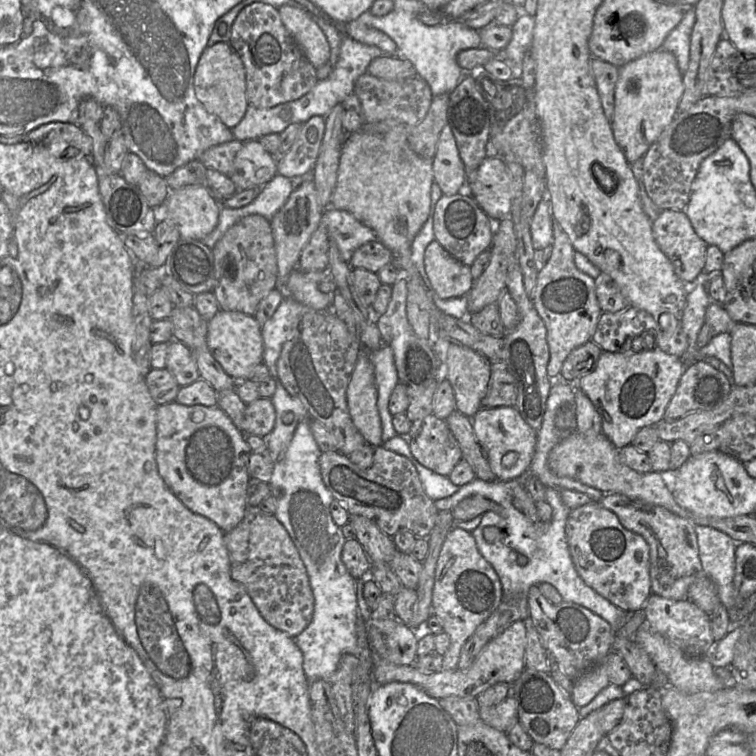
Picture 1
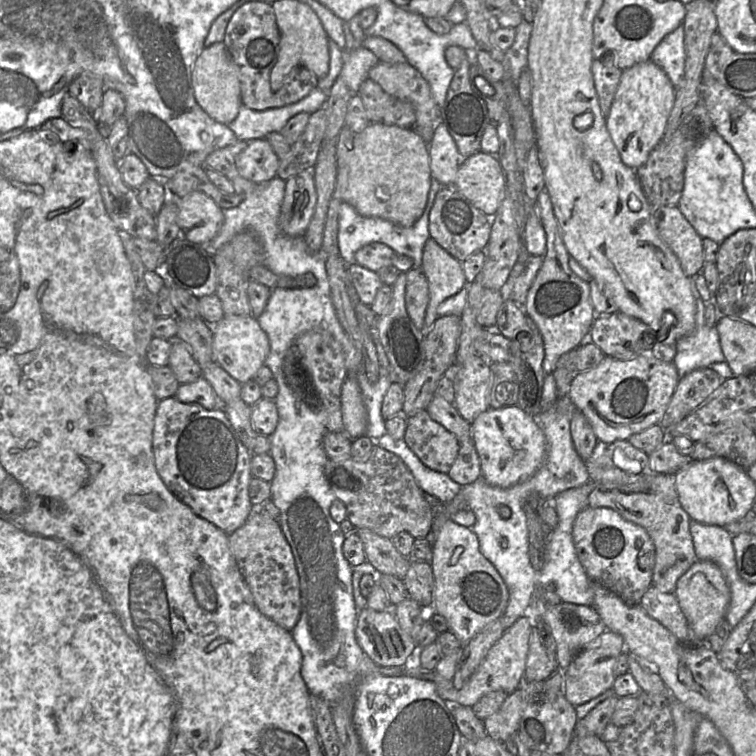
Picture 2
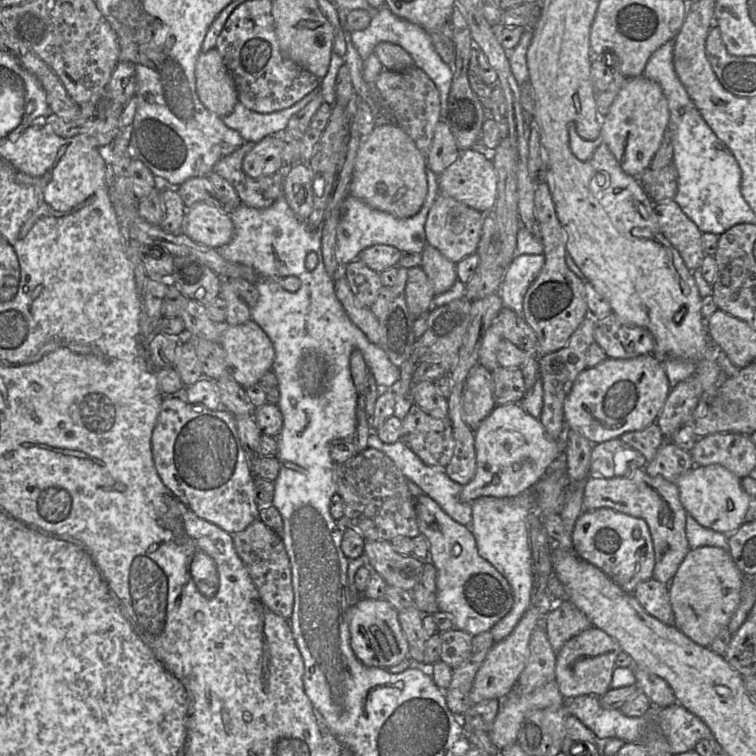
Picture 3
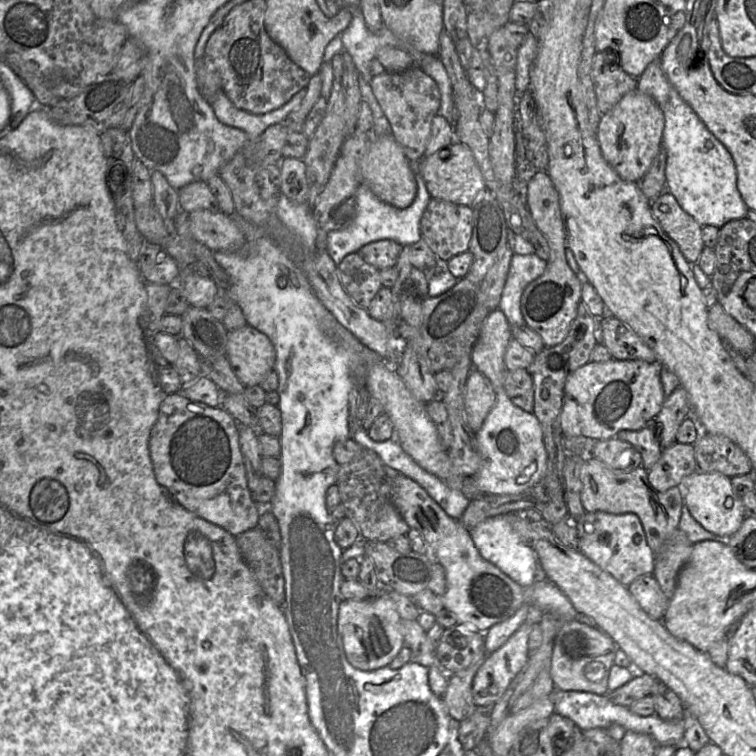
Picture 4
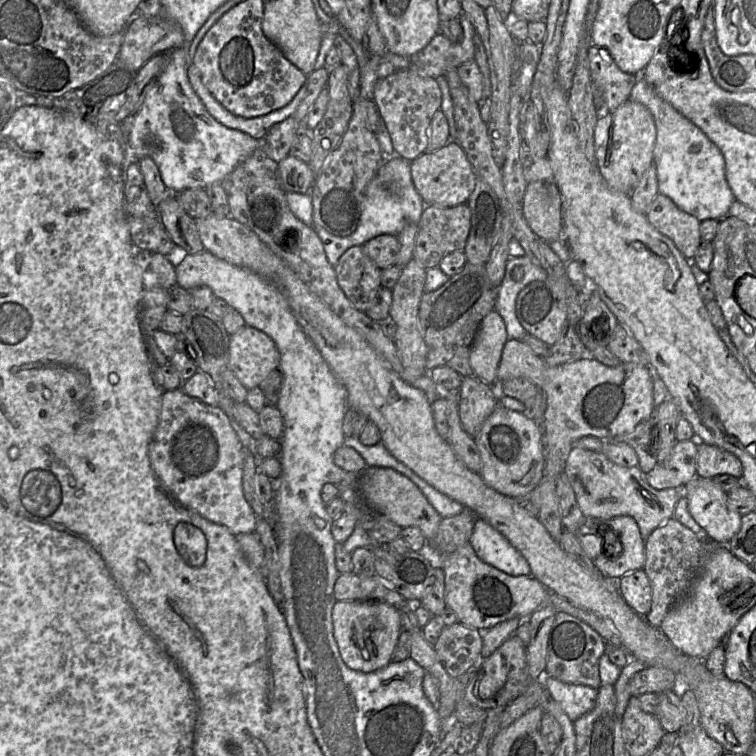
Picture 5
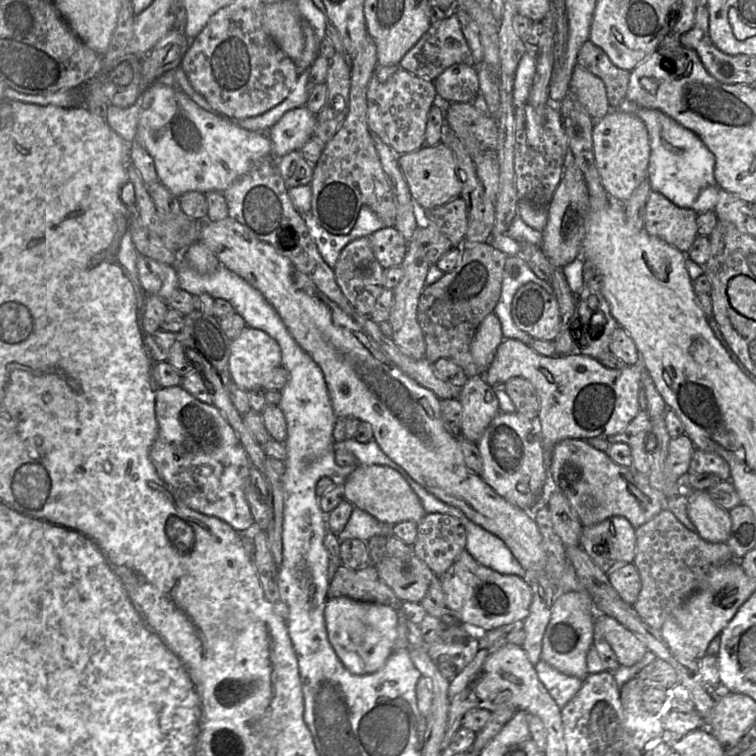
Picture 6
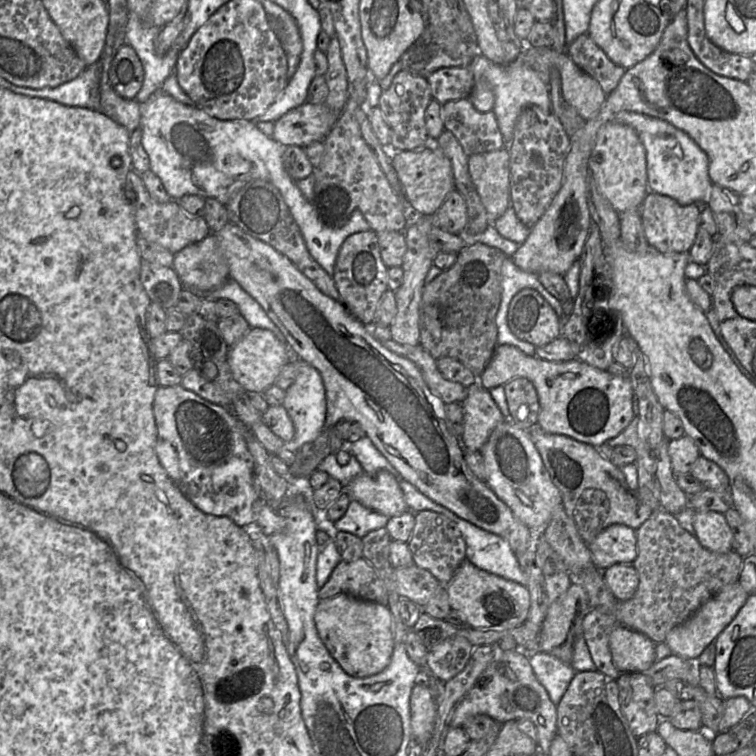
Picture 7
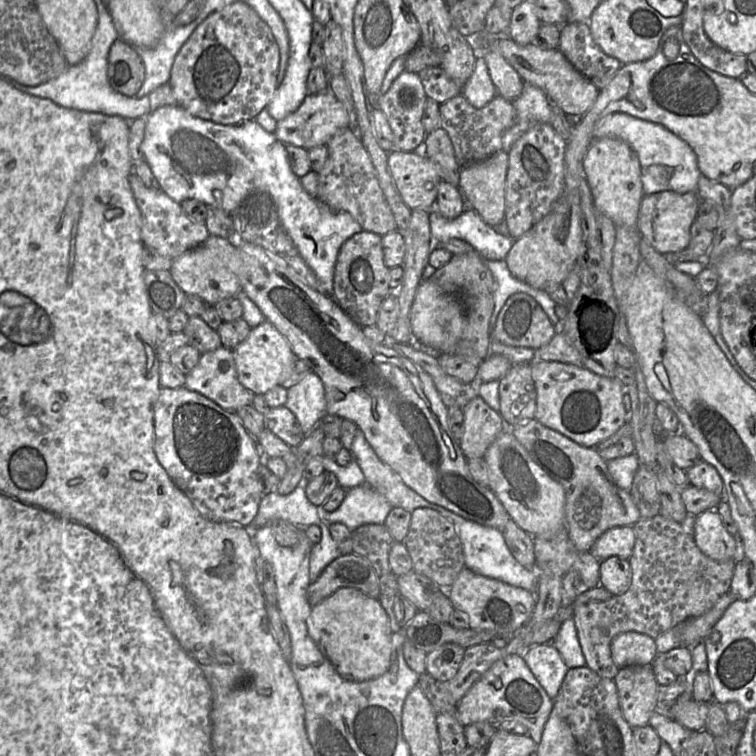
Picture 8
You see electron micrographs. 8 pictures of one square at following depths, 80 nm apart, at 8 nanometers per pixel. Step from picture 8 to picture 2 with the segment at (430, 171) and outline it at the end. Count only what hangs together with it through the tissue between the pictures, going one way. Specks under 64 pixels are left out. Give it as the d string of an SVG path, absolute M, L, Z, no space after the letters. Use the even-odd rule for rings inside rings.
M479 151L462 159L453 187L477 209L493 217L506 195L506 179L498 157Z

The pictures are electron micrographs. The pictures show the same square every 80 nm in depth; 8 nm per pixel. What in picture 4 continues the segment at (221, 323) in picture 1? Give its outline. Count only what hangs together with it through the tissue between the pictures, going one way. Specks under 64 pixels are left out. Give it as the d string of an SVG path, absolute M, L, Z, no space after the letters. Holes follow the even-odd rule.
M248 324L228 332L226 355L245 387L259 385L276 361L276 350L269 337Z

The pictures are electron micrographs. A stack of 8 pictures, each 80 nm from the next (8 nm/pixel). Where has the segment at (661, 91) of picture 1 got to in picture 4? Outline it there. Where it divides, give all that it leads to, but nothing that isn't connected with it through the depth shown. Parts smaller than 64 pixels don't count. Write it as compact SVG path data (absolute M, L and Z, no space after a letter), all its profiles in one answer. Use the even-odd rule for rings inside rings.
M637 89L625 94L608 112L601 114L597 139L607 163L628 182L640 182L662 148L664 115L657 103Z

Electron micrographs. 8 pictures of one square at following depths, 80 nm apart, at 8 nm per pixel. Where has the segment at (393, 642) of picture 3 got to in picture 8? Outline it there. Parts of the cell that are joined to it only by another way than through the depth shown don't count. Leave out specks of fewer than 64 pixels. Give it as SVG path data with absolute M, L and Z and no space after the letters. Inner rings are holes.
M339 588L312 607L306 625L309 636L343 679L362 682L377 678L388 670L393 632L378 599L355 588Z

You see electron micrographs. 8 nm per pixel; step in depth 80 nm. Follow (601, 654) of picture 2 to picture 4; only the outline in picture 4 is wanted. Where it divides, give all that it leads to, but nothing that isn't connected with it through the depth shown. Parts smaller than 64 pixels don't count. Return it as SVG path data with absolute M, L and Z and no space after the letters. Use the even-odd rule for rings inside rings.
M577 620L565 622L553 639L549 671L556 689L583 691L606 695L609 672L614 665L616 643L601 629L590 627Z

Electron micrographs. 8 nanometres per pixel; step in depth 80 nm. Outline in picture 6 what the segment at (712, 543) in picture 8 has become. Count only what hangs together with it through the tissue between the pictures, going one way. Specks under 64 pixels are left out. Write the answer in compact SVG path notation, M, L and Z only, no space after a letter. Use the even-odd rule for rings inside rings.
M707 491L690 492L688 515L698 535L710 543L726 543L732 521L729 511L717 505Z

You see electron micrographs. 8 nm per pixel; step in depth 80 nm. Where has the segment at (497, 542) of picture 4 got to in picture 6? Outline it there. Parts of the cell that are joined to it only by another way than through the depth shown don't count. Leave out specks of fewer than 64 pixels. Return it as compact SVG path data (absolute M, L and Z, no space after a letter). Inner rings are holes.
M459 517L467 533L466 550L481 565L503 575L525 579L526 571L505 542L467 517Z

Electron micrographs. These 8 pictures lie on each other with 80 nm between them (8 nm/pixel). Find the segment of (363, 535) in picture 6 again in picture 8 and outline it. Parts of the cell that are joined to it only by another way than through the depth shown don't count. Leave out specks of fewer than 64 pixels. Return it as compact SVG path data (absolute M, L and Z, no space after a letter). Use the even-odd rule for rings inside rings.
M363 484L347 490L343 502L335 511L319 508L325 522L342 523L353 531L364 524L384 524L393 507L377 490Z

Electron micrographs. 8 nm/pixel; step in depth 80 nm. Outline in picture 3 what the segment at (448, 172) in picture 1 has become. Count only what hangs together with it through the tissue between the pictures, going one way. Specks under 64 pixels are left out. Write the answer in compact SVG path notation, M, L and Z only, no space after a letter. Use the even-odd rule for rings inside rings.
M440 119L436 124L429 151L426 154L427 167L440 175L458 158L460 149L447 122Z

